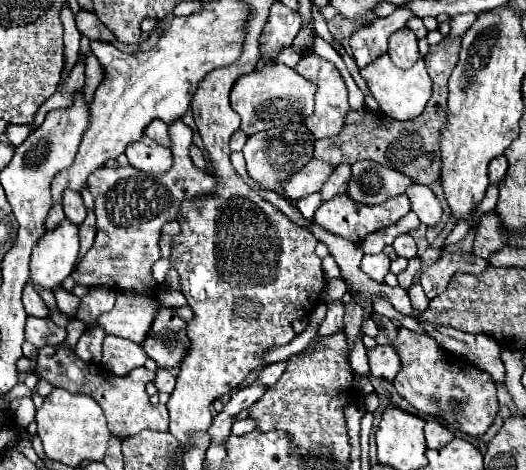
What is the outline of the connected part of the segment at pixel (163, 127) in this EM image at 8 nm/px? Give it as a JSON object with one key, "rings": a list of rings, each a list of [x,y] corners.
{"rings":[[[155,119],[153,123],[149,123],[149,127],[145,129],[145,135],[155,139],[157,143],[163,143],[167,147],[171,147],[171,137],[169,137],[169,125],[165,121]]]}

